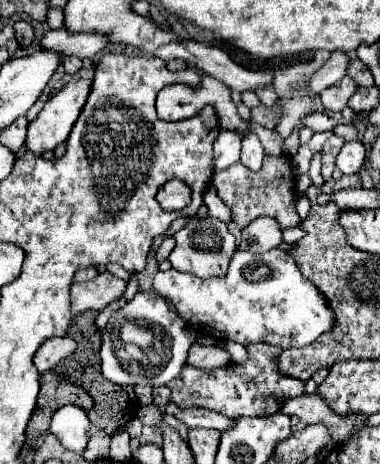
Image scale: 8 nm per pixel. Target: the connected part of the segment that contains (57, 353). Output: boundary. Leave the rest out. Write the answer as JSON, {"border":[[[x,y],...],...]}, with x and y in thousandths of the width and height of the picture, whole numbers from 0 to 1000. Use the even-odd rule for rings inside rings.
{"border":[[[179,722],[168,726],[137,726],[111,739],[111,748],[89,765],[89,787],[105,804],[142,795],[163,774],[189,765],[200,756],[200,735]]]}

